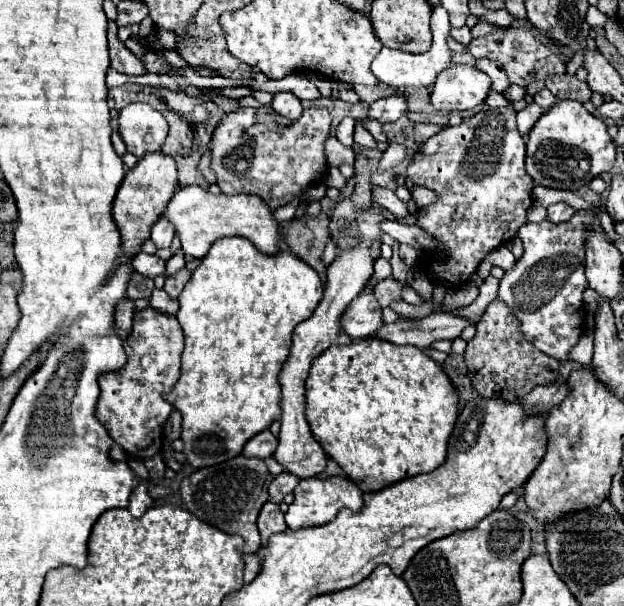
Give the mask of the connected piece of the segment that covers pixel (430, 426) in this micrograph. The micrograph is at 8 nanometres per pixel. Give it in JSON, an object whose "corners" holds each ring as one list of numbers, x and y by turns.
{"corners":[[380,338,330,346,312,362,306,380,306,418,314,438,348,478,362,484,364,492,436,470,446,458,446,444,458,414,458,394,450,378,416,346,396,346]]}

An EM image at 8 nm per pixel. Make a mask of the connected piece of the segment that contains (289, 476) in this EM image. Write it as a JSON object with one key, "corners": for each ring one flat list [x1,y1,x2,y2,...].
{"corners":[[284,470,282,474,278,474,278,476,272,480,272,484,270,484,270,488,268,488,270,500,276,502,276,504,282,504,282,502,284,502,284,496,290,494,290,492,298,486,298,482,300,482,300,478,298,478,296,474]]}

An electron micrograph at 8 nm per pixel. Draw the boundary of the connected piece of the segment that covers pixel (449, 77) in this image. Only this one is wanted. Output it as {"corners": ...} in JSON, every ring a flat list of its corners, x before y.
{"corners":[[452,64,432,84,430,102,436,110,472,110,490,92,490,78,474,66]]}

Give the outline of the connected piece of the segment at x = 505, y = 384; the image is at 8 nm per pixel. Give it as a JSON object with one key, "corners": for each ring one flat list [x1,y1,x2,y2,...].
{"corners":[[492,300,476,324,476,336,468,342,464,352,468,376,472,378,474,388,484,398,504,398,506,402,520,400,536,386,546,386,556,382,560,362,524,338,520,332,520,320,508,304,502,300]]}

